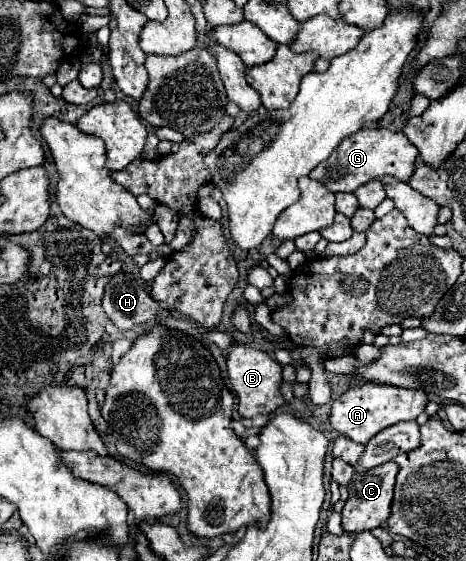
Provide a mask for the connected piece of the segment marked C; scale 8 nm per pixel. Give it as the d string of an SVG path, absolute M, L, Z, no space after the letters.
M394 461L384 463L380 467L374 467L370 471L362 471L362 467L356 469L352 481L348 483L348 501L342 509L342 527L344 531L370 531L374 527L382 527L386 519L390 517L390 503L394 497L394 483L398 475L398 465Z

